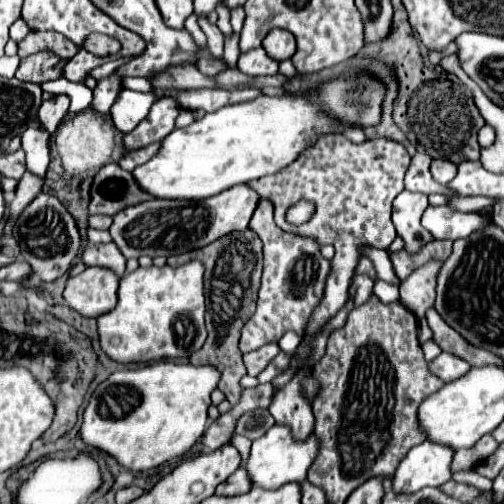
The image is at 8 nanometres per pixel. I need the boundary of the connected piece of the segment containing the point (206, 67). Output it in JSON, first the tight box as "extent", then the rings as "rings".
{"extent":[196,59,226,77],"rings":[[[200,59],[200,61],[196,63],[196,67],[198,67],[204,75],[210,75],[210,77],[226,69],[226,65],[224,65],[222,61],[218,61],[218,59]]]}

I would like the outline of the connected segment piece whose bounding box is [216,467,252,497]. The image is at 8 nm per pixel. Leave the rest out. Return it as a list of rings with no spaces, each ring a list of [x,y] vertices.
[[[240,467],[236,473],[232,473],[230,479],[226,479],[222,485],[218,485],[216,495],[224,495],[224,497],[234,497],[234,495],[242,495],[248,493],[252,487],[252,483],[246,477],[246,471]]]

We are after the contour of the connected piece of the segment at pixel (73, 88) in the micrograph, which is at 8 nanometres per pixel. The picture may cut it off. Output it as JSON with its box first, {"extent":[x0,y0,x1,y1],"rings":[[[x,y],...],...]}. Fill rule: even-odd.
{"extent":[42,79,92,113],"rings":[[[56,79],[42,83],[42,90],[50,93],[64,93],[70,97],[70,113],[78,113],[92,105],[92,91],[84,85],[84,81],[66,81]]]}

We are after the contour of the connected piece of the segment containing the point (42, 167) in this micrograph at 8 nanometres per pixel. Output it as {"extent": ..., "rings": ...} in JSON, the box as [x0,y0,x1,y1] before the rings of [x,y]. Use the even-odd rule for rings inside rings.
{"extent":[22,123,48,179],"rings":[[[38,123],[30,125],[22,133],[22,149],[26,151],[26,165],[28,171],[40,179],[46,179],[48,171],[48,133],[38,127]]]}

